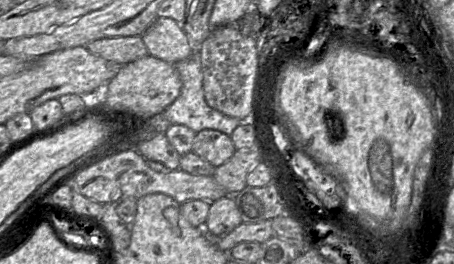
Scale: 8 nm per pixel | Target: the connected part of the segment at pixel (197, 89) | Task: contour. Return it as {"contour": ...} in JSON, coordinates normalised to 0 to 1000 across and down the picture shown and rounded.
{"contour":[[[423,197],[414,220],[381,246],[396,288],[401,330],[392,367],[359,420],[377,470],[412,477],[427,500],[469,489],[507,515],[522,477],[544,458],[500,439],[456,394],[447,345],[447,280],[438,197]]]}

